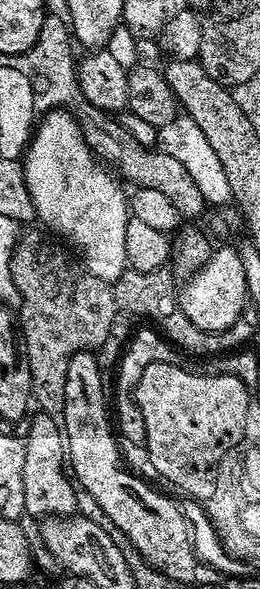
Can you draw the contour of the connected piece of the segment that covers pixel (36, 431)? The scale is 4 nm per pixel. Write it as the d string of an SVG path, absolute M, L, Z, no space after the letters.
M35 413L30 415L29 421L26 423L26 426L28 425L27 434L25 433L23 443L25 448L25 472L23 473L25 511L28 515L36 514L36 519L39 520L52 516L74 515L76 513L75 496L77 490L69 477L67 443L64 431L56 419L54 422L47 415L50 413Z

